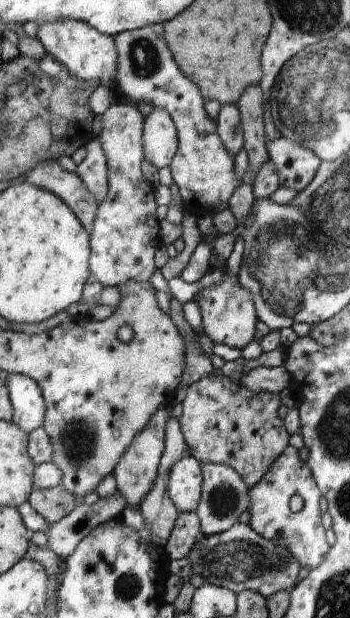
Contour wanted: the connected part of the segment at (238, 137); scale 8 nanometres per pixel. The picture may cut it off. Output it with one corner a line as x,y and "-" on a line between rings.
226,103
220,107
218,118
219,136
231,156
236,156
244,148
244,132
241,126
241,115
237,104

